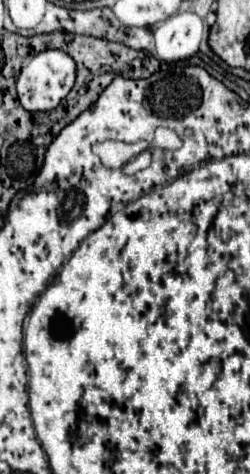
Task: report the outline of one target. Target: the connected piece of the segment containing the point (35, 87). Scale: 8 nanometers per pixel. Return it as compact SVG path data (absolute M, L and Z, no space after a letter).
M44 50L36 54L24 68L22 74L16 82L18 86L18 100L28 112L40 112L40 110L54 110L60 100L70 92L74 86L74 76L76 76L76 64L68 54L62 50Z

